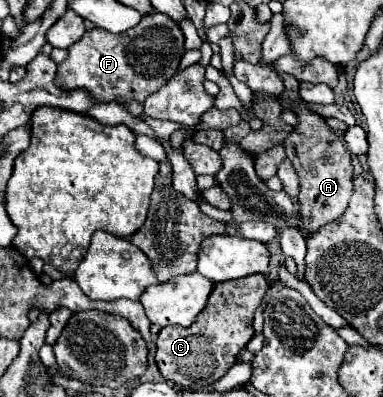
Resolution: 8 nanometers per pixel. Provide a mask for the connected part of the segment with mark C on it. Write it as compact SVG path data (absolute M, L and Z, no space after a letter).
M249 275L247 279L235 279L235 283L215 283L207 307L191 327L163 327L157 335L155 361L161 375L167 381L215 381L223 377L253 337L253 313L269 287L267 275Z

